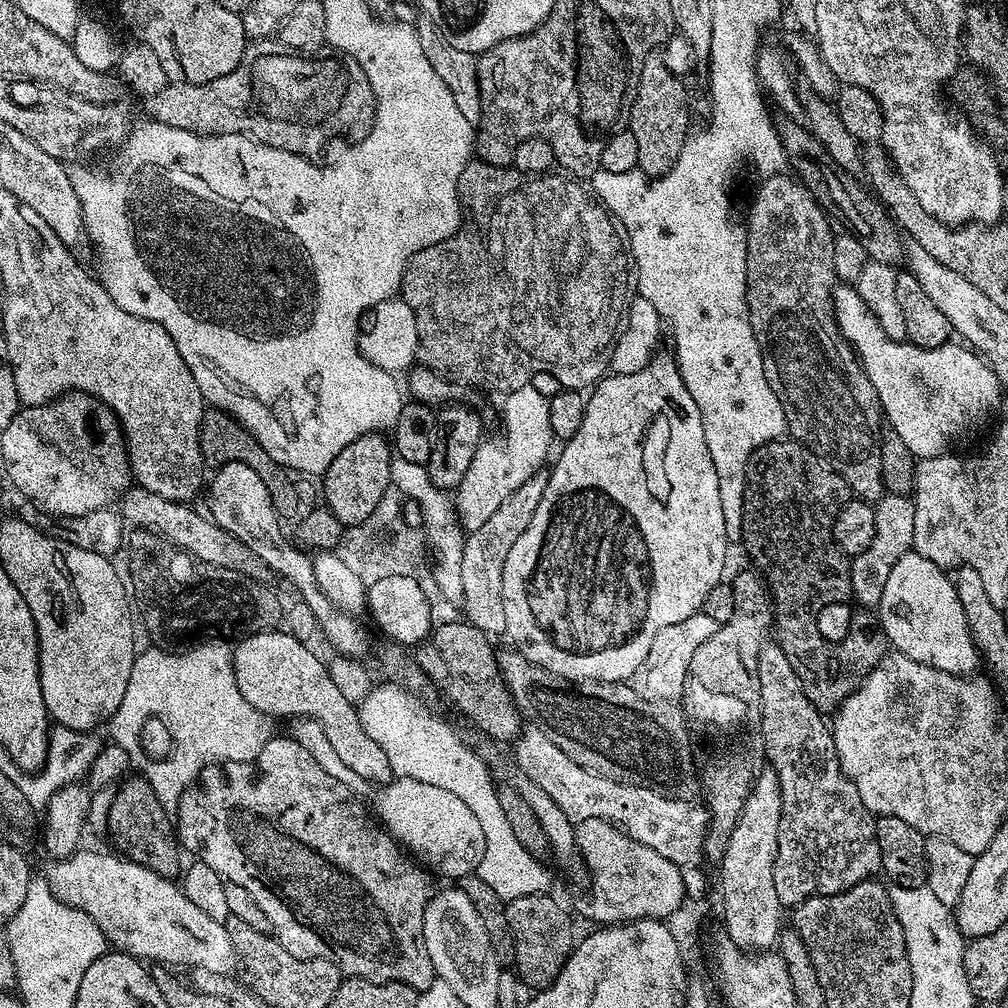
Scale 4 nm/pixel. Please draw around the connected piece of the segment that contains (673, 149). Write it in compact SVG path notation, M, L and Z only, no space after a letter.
M660 54L648 56L642 66L627 131L632 132L638 141L638 167L648 177L664 176L676 164L686 139L684 84L668 69Z

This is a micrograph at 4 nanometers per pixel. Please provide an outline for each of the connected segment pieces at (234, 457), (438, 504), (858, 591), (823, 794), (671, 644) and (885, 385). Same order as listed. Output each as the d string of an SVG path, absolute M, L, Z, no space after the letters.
M223 410L205 411L200 423L200 452L204 455L205 465L208 466L212 466L212 464L221 466L232 462L245 463L246 466L250 466L250 469L254 470L266 484L270 498L273 500L274 510L279 517L292 516L291 518L296 518L301 515L300 492L296 489L295 482L292 481L293 473L278 462L274 462L274 458L270 458L270 454L266 454L266 450L262 450L259 442L248 433L248 429L227 412Z
M395 457L392 462L391 476L392 483L396 488L399 488L409 501L414 500L420 508L424 522L422 533L431 553L435 553L435 556L432 556L433 585L436 584L443 598L450 605L455 608L462 607L464 590L461 581L461 565L466 533L456 515L455 503L443 489L434 485L425 465Z
M885 494L875 501L874 507L874 542L866 546L862 554L851 557L852 593L862 606L879 605L882 590L886 590L886 578L890 578L890 570L894 570L898 558L912 551L914 538L913 497L908 494Z
M778 643L761 645L756 677L760 687L762 752L768 755L782 798L774 890L781 907L795 908L806 897L842 893L881 871L876 816L841 770L832 729L806 698L794 666L790 666Z
M701 610L690 614L690 618L682 618L682 622L674 622L674 626L666 626L666 630L658 630L658 634L654 634L654 642L650 642L650 654L646 654L642 666L634 670L630 681L632 692L638 694L640 700L653 702L672 702L680 698L676 696L683 697L694 654L698 646L716 632L717 627L714 618Z
M841 283L832 289L832 311L836 314L836 325L840 327L840 333L852 345L864 373L878 394L880 410L887 427L893 428L898 438L906 442L912 456L920 460L931 460L934 456L945 455L949 451L948 443L971 420L999 406L1002 391L1000 380L983 356L963 343L949 342L937 348L919 348L903 340L891 340L886 330L878 326L878 320L874 314L870 314L866 302L862 302L851 283Z

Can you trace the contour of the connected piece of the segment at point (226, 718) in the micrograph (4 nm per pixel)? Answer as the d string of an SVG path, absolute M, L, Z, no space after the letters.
M205 640L205 641L204 641L204 643L203 643L203 644L198 644L198 645L195 645L195 646L193 646L193 647L191 647L191 648L189 648L189 649L187 649L187 650L181 650L181 651L178 651L178 652L165 652L165 651L164 651L164 649L162 649L162 648L157 648L157 647L155 647L155 646L148 646L148 649L146 649L146 650L145 650L145 652L144 652L144 649L143 649L143 650L140 650L140 651L137 651L137 653L136 653L136 661L135 661L135 662L134 662L134 670L130 670L130 682L126 682L126 695L124 695L124 696L123 696L123 698L122 698L122 702L121 702L121 704L119 704L119 706L118 706L118 710L117 710L117 711L116 711L116 712L115 712L115 713L114 713L114 715L112 715L112 719L111 719L111 720L109 720L109 721L107 721L107 724L106 724L106 728L109 728L109 730L110 730L110 731L112 731L112 736L111 736L111 739L112 739L112 740L113 740L113 741L115 741L115 743L117 743L117 744L121 744L121 745L122 745L122 747L126 747L126 748L128 748L128 749L131 749L131 748L132 748L132 747L133 747L133 745L134 745L134 744L133 744L133 743L134 743L134 742L135 742L135 740L136 740L136 735L138 735L138 734L139 734L139 732L140 732L140 731L142 731L142 730L143 730L143 728L144 728L144 723L146 723L146 722L147 722L147 720L148 720L148 719L150 719L150 718L151 718L151 716L157 716L157 718L158 718L158 719L160 719L160 720L164 720L164 724L165 724L165 726L166 726L166 727L168 727L168 732L169 732L169 734L170 734L170 735L172 735L172 753L170 753L170 754L169 754L169 756L168 756L168 757L166 757L166 758L165 758L165 760L151 760L151 758L150 758L150 757L148 757L148 756L147 756L147 754L146 754L146 753L144 753L144 752L143 752L143 750L142 750L142 749L140 749L140 748L135 748L135 747L133 747L133 748L132 748L132 749L131 749L131 763L132 763L132 764L133 764L133 765L135 765L135 767L136 767L136 768L137 768L137 766L138 766L138 767L140 767L140 768L137 768L137 769L138 769L138 772L139 772L139 775L141 775L141 776L143 776L143 778L144 778L144 780L145 780L145 781L146 781L146 782L150 782L150 786L151 786L151 787L152 787L152 789L153 789L153 790L154 790L154 794L158 794L158 802L162 802L162 803L163 803L163 804L164 804L164 805L165 805L165 806L174 806L174 805L175 805L175 804L176 804L176 803L178 803L178 802L179 802L179 800L180 800L180 799L181 799L181 798L182 798L182 794L183 794L183 793L184 793L184 791L186 791L186 790L187 790L187 788L189 788L189 787L190 787L190 785L192 785L192 784L194 784L194 783L195 783L195 782L196 782L196 780L197 780L197 779L198 779L198 778L199 778L199 776L200 776L200 772L201 772L201 770L203 770L203 768L204 768L204 767L206 767L206 765L208 765L208 764L222 764L222 763L224 763L224 761L226 761L226 760L233 760L233 761L234 761L234 762L252 762L252 761L255 761L255 759L256 759L256 755L257 755L257 754L259 754L259 753L260 753L260 752L261 752L261 750L262 750L262 749L264 749L264 747L265 747L265 746L266 746L266 742L267 742L267 741L268 741L268 740L270 740L270 739L272 739L272 737L273 737L273 735L274 735L274 729L272 729L272 728L271 728L271 726L270 726L270 725L268 725L268 724L271 724L271 723L270 723L270 720L269 720L269 717L267 717L267 716L264 716L264 715L263 715L263 714L262 714L262 713L260 713L260 712L259 712L259 711L258 711L258 710L256 710L256 709L255 709L255 708L254 708L254 706L250 706L250 703L249 703L249 702L246 702L246 700L245 700L245 698L242 698L242 693L241 693L241 691L240 691L240 690L238 690L238 683L236 683L236 682L235 682L235 666L234 666L234 664L233 664L233 649L234 649L234 648L233 648L233 645L232 645L232 644L231 644L231 643L229 643L229 641L227 641L227 640Z

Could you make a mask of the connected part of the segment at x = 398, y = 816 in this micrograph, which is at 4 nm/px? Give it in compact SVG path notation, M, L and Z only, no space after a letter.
M407 778L393 779L377 792L375 811L380 823L425 869L433 873L457 872L460 878L479 869L486 850L484 827L458 794Z

